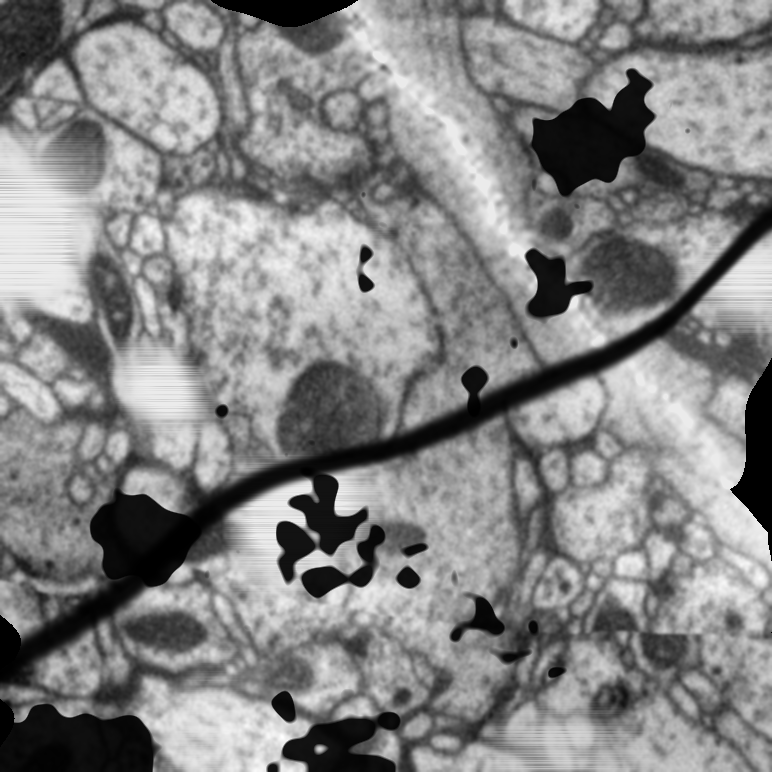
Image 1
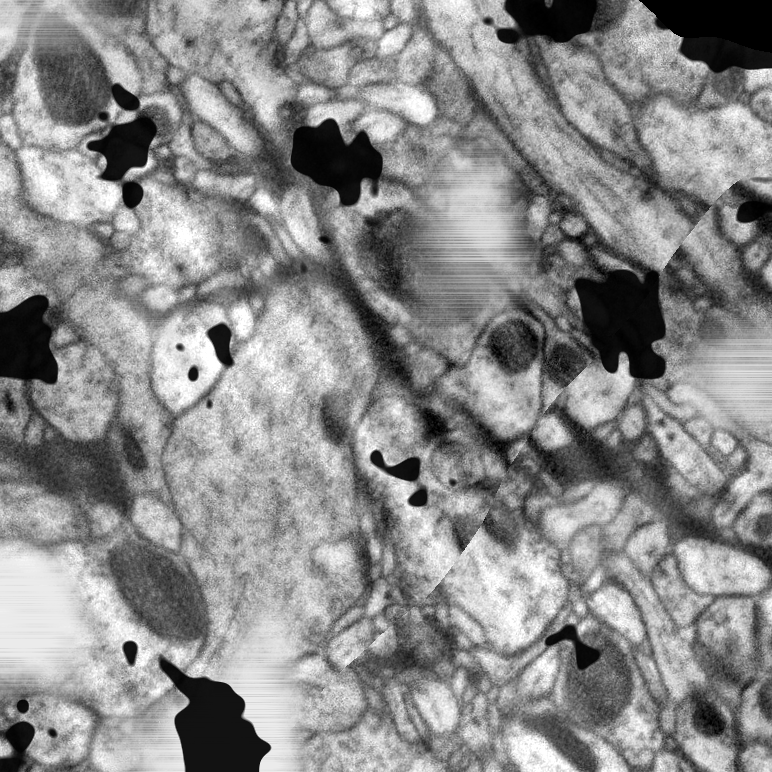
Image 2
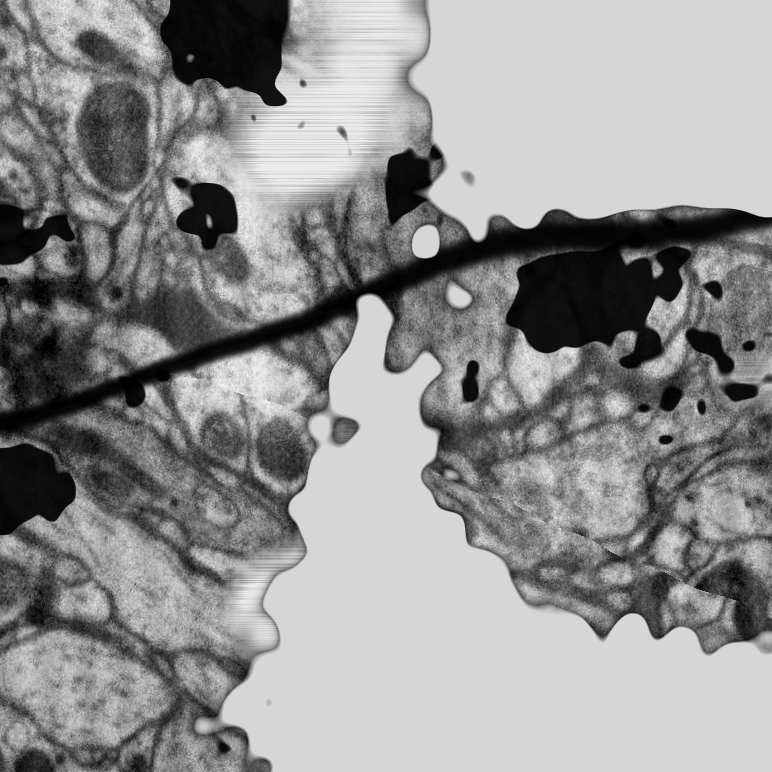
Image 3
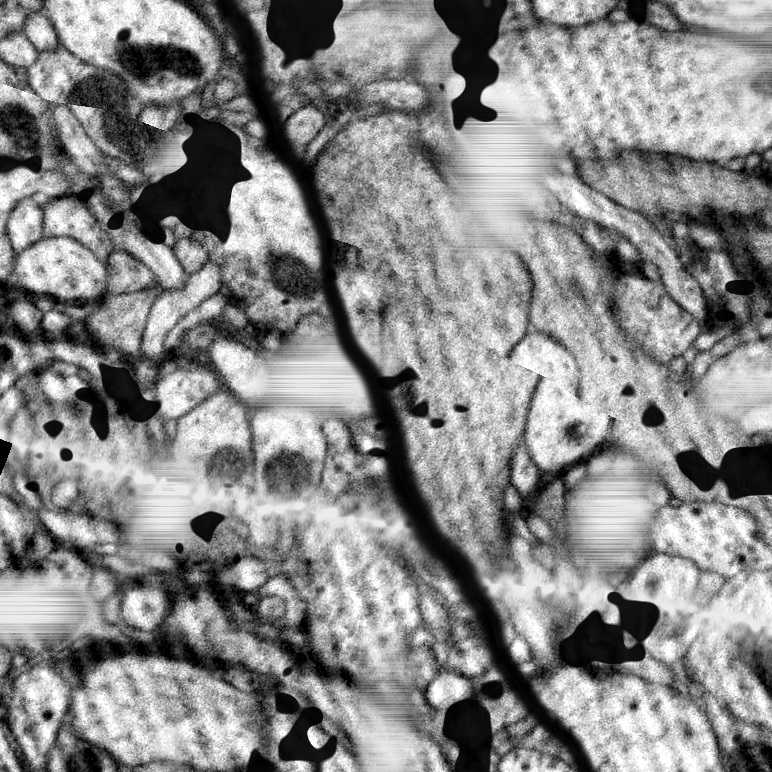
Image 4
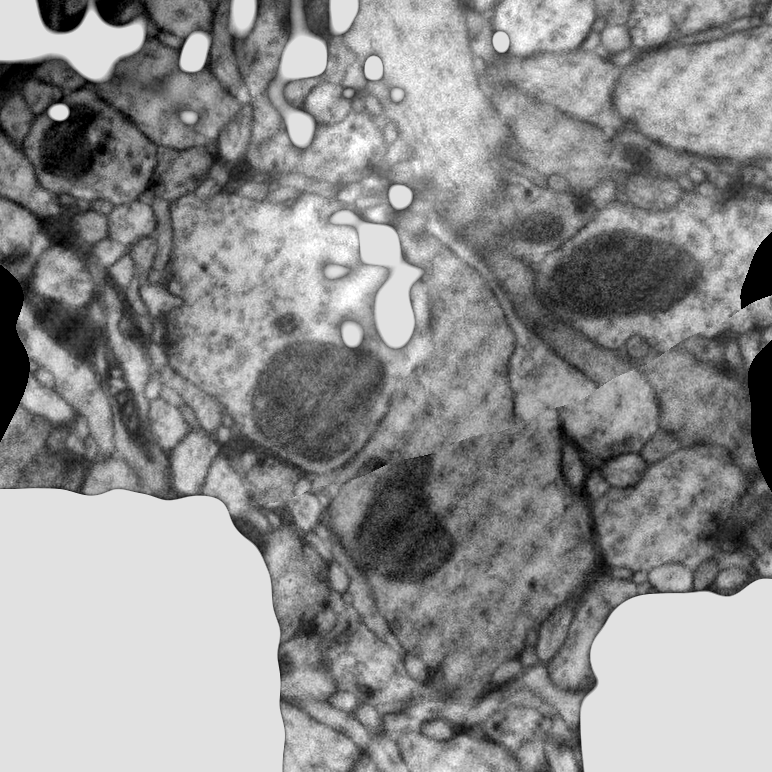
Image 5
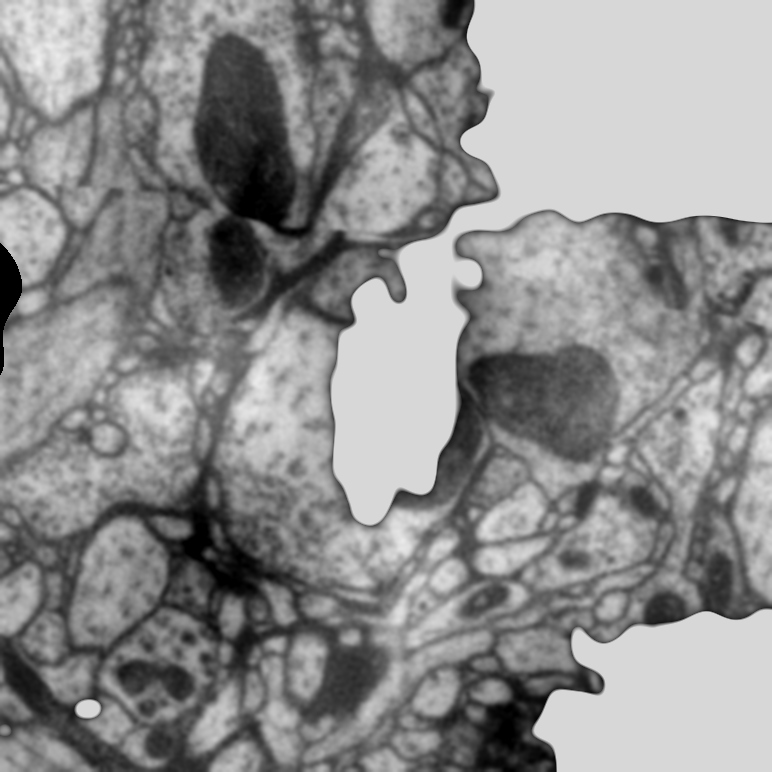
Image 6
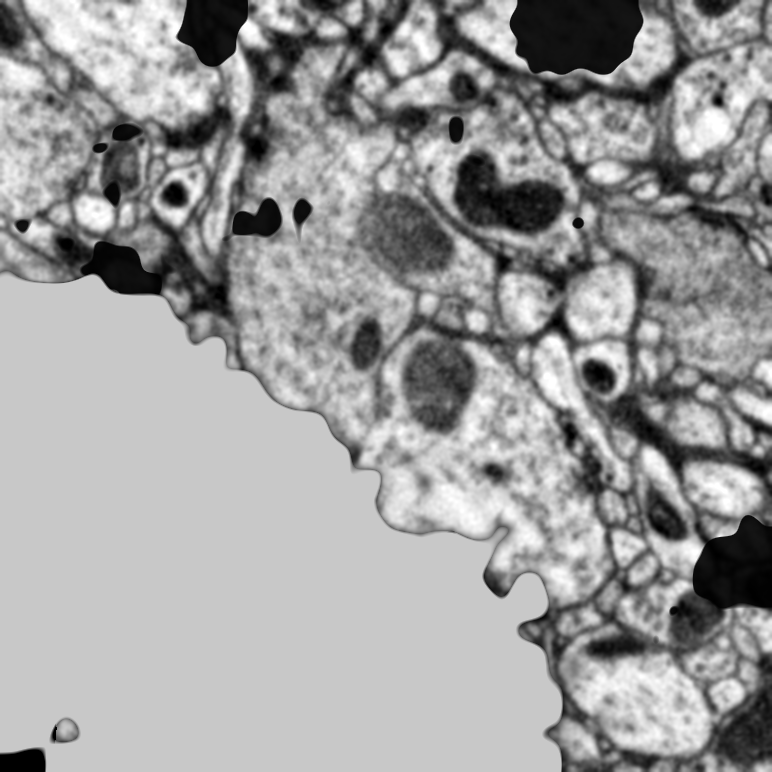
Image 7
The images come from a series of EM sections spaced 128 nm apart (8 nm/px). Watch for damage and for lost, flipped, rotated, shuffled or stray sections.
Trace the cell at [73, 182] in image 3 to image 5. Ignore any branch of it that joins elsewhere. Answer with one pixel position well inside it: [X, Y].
[129, 222]

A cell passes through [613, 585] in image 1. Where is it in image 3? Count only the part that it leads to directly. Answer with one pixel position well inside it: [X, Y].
[695, 602]

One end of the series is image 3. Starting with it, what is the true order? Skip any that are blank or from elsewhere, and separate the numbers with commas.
3, 2, 4, 7, 1, 5, 6

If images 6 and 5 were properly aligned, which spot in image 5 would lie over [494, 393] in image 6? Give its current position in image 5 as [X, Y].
[398, 470]

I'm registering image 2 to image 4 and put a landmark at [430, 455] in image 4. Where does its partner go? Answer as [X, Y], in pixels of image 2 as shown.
[321, 336]

